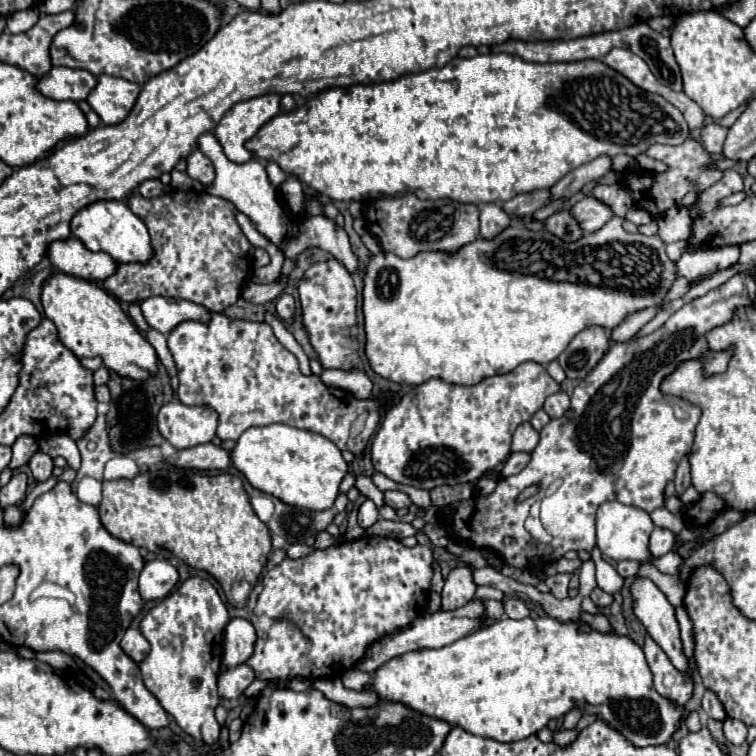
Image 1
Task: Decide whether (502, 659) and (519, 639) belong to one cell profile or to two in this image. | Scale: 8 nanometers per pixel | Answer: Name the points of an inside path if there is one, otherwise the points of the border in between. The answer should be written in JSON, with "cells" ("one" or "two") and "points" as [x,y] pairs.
{"cells":"one","points":[[507,648]]}

